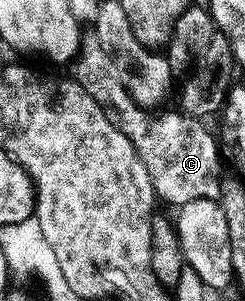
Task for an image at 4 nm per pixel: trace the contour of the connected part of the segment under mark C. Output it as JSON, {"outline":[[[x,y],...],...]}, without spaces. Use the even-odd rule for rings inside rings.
{"outline":[[[91,48],[84,51],[85,62],[76,61],[73,71],[76,81],[84,84],[103,81],[103,88],[110,104],[115,108],[114,113],[118,118],[120,127],[124,130],[135,145],[140,160],[145,164],[149,172],[150,180],[153,182],[156,195],[173,206],[180,206],[197,199],[217,200],[221,194],[222,181],[217,178],[219,164],[221,166],[220,147],[216,135],[204,125],[202,119],[188,116],[182,111],[161,113],[154,124],[149,125],[148,111],[136,107],[129,93],[116,78],[103,70],[101,58],[102,52]],[[79,62],[79,63],[78,63]],[[147,129],[149,135],[141,131]]]}

